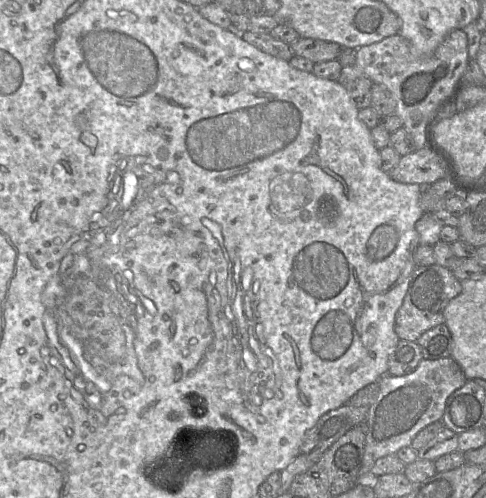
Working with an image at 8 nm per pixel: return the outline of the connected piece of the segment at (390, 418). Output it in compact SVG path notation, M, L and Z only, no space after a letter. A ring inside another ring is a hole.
M452 357L422 359L410 374L381 377L378 397L367 408L367 434L360 480L371 480L371 469L378 459L396 454L399 449L410 446L423 428L441 421L447 399L466 381L464 372Z

